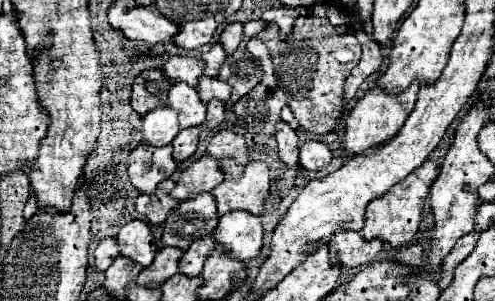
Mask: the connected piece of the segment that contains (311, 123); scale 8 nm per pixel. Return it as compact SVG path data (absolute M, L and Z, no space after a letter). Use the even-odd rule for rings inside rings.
M299 16L293 24L291 34L281 40L279 38L279 26L275 22L269 22L265 26L263 32L259 32L259 38L265 42L271 58L273 58L273 66L275 66L275 78L279 88L287 94L287 104L293 110L299 126L307 132L313 134L327 134L335 128L339 114L343 110L343 88L345 88L345 80L351 74L353 66L359 62L361 58L361 46L351 30L351 26L333 26L329 22L329 18L315 18L315 16Z

